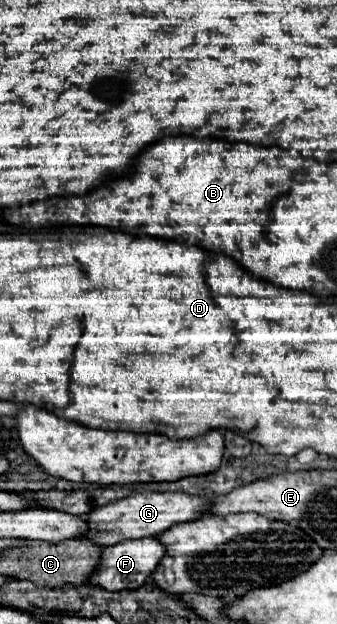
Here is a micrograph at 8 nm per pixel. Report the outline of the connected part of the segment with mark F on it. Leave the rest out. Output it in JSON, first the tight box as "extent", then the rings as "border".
{"extent":[90,538,164,592],"border":[[[156,538],[118,542],[118,544],[106,548],[106,552],[102,554],[102,568],[98,568],[98,574],[90,576],[90,584],[102,586],[112,592],[140,588],[144,584],[144,580],[154,572],[154,568],[162,560],[162,556],[164,556],[164,546]]]}

